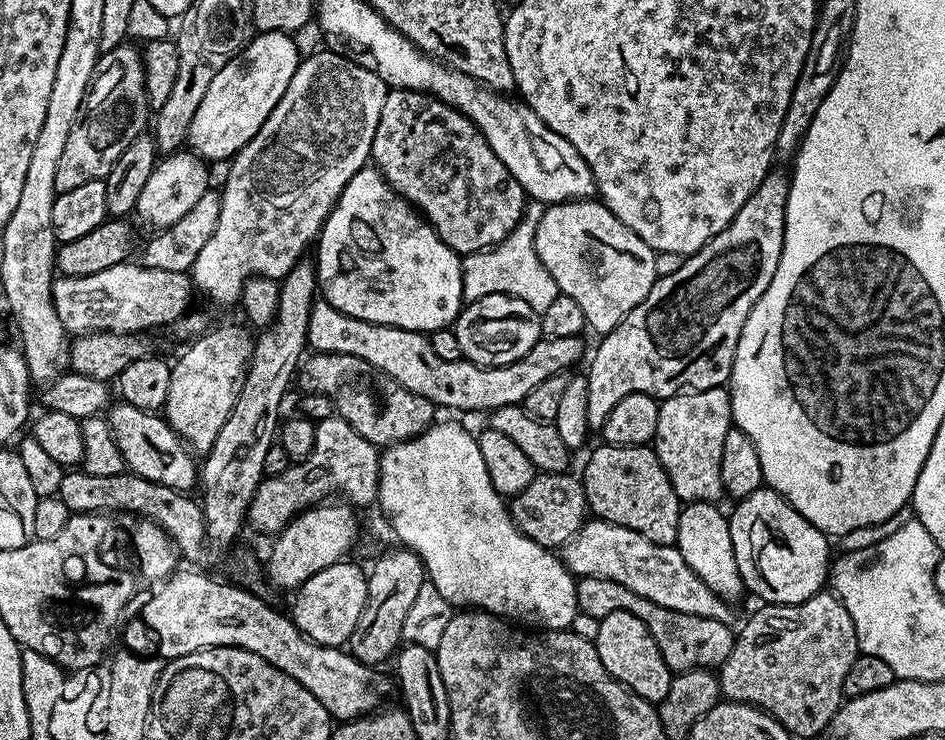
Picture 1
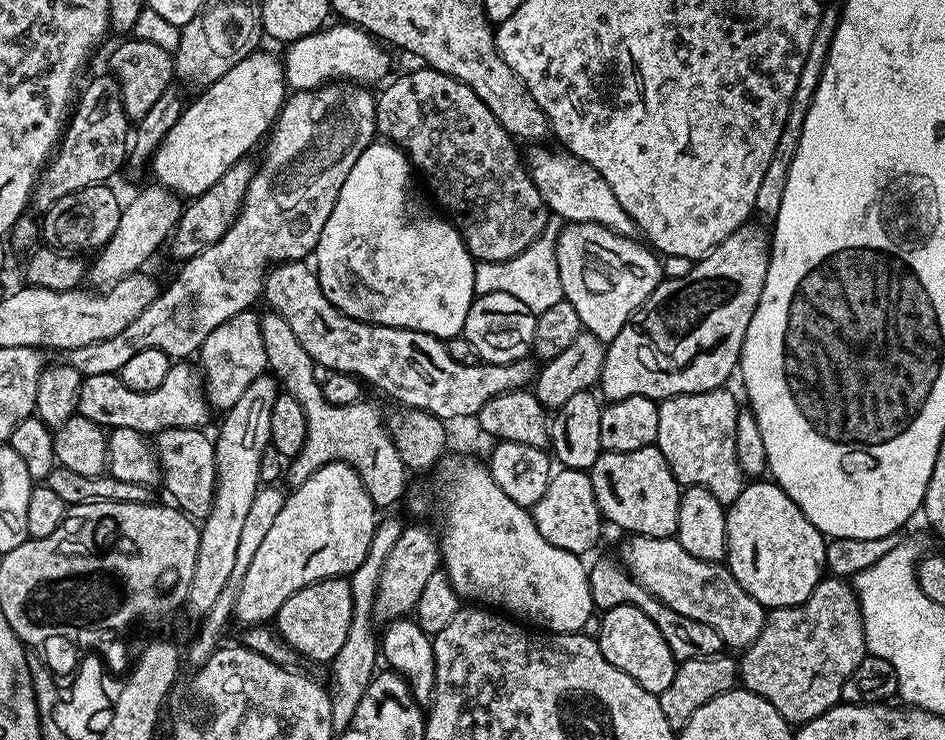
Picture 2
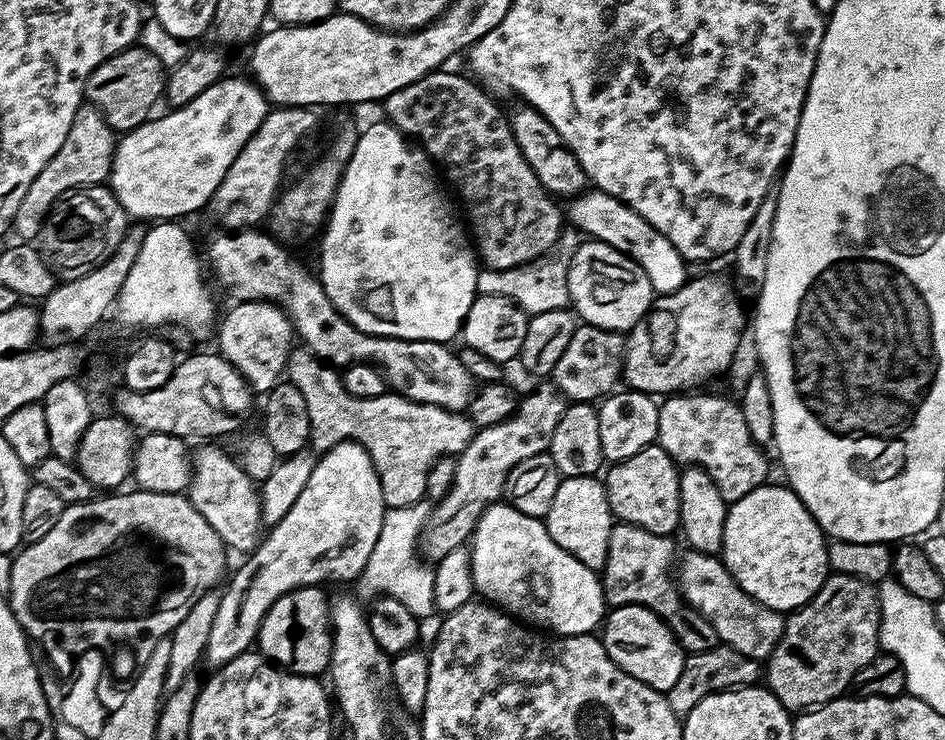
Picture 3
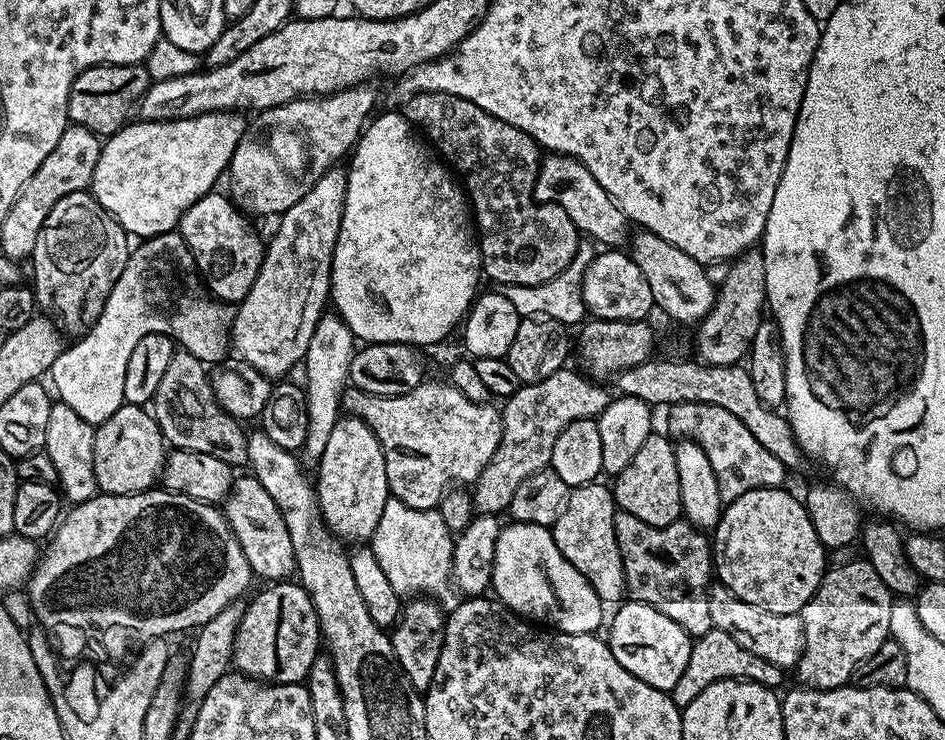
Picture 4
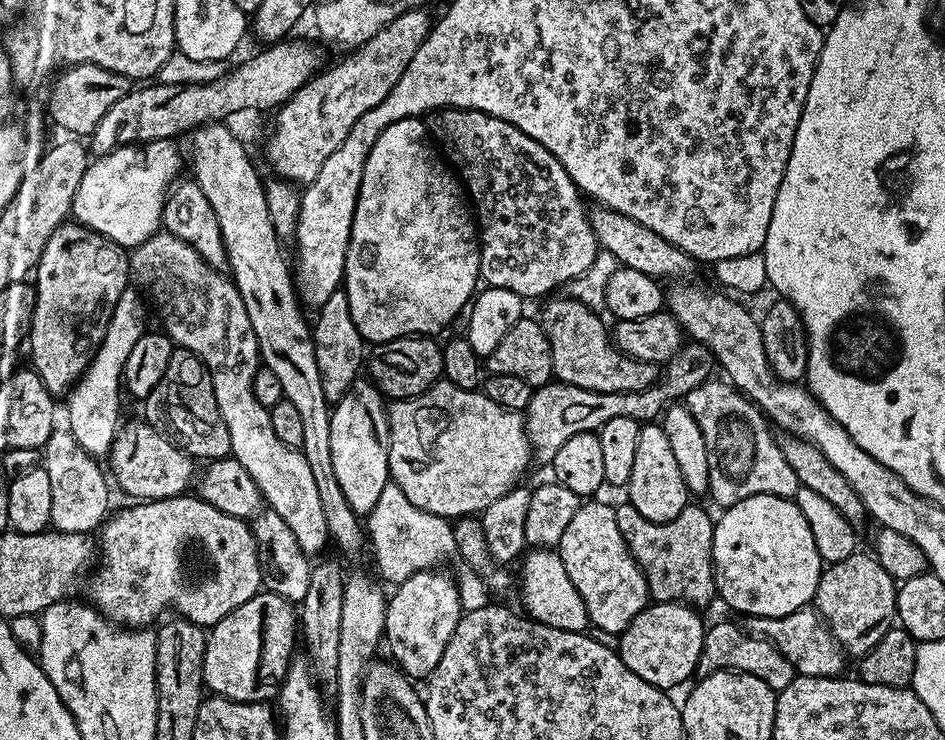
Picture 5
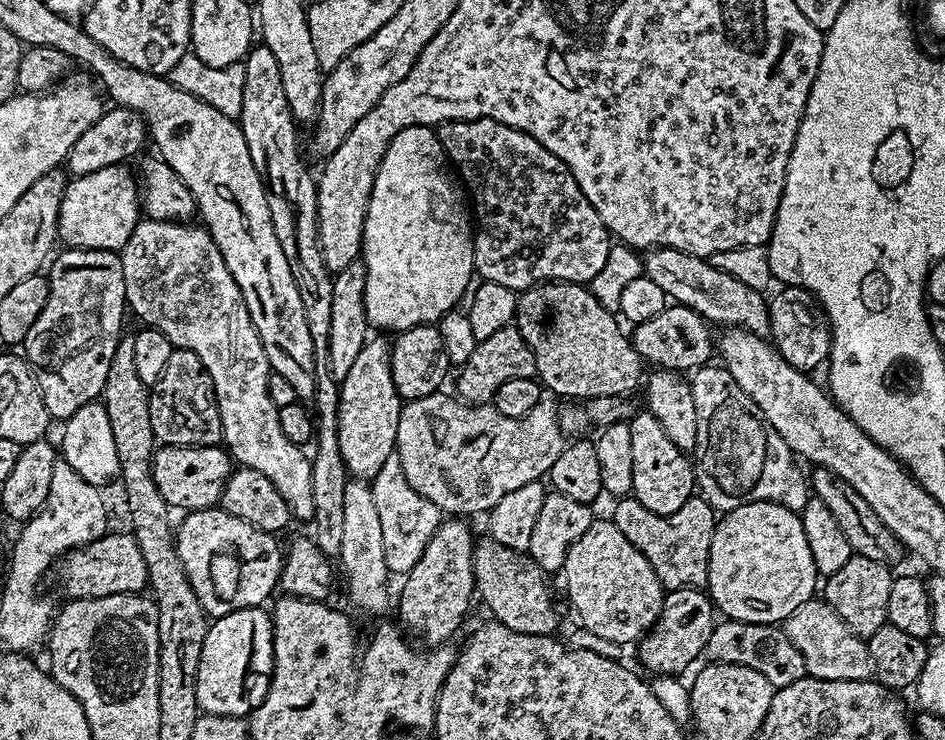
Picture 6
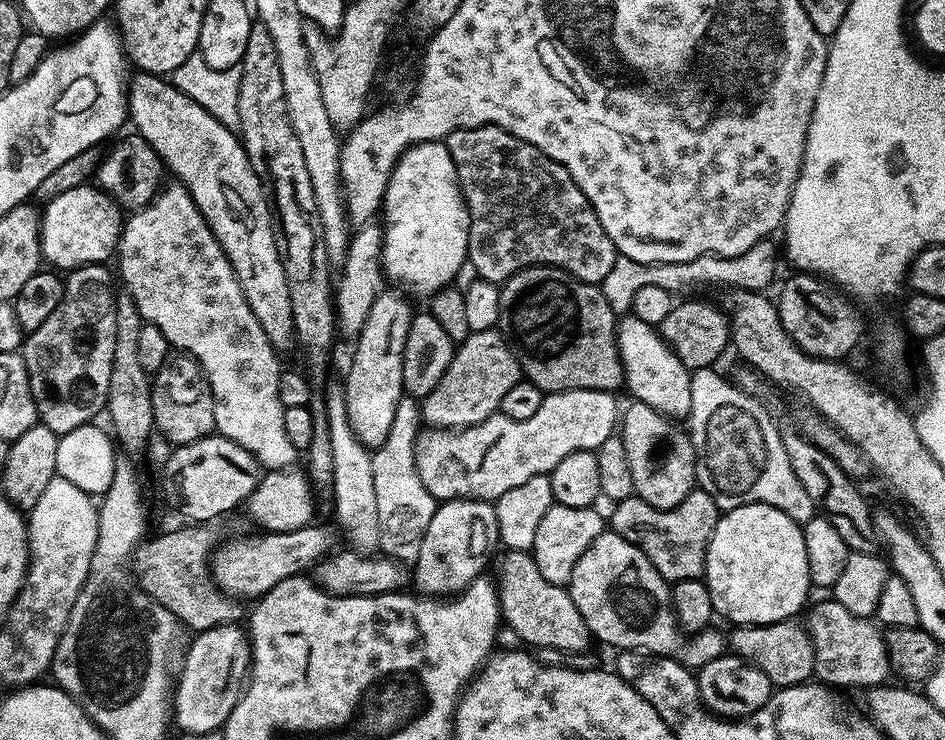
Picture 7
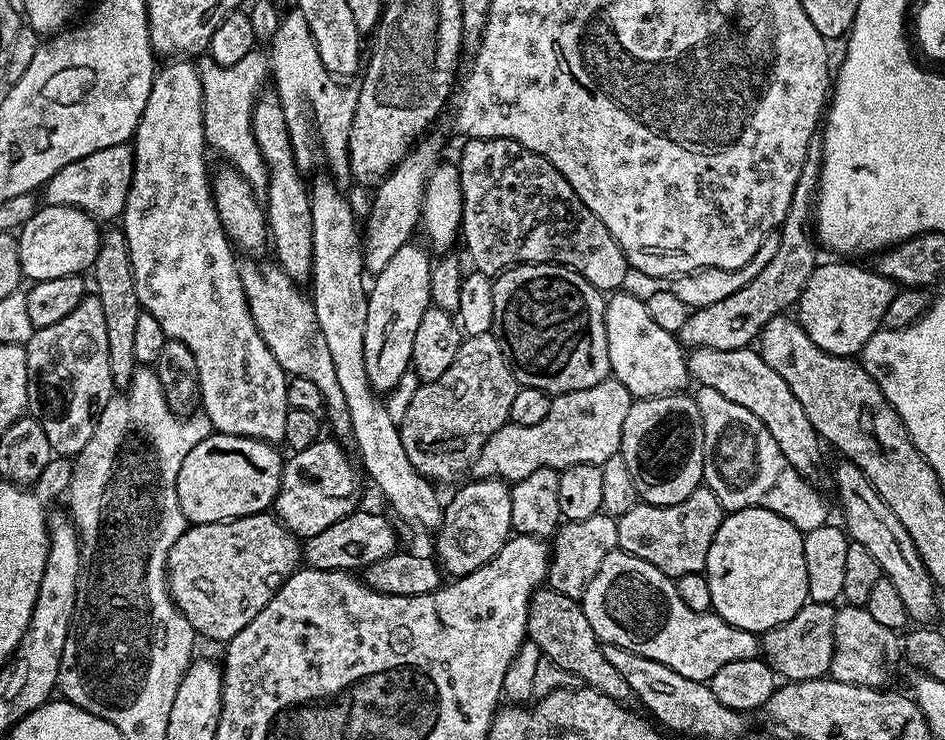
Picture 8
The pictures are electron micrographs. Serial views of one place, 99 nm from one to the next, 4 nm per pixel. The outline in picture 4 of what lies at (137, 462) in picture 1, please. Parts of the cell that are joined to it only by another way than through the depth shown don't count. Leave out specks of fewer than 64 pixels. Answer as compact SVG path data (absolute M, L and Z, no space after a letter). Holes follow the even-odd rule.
M245 474L241 480L239 477L233 483L231 492L223 501L222 511L250 562L253 577L260 579L261 576L264 582L280 582L296 572L296 551L290 542L290 530L286 530L286 522L274 502L274 498L270 498L270 494L266 494L266 486L262 486L262 482L258 482L255 476Z

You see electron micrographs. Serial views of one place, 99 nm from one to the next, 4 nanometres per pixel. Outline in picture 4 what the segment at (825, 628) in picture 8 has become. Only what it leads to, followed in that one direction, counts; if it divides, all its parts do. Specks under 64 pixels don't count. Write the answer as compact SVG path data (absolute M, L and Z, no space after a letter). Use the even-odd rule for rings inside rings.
M712 627L706 634L693 639L686 670L682 670L678 682L674 682L670 695L674 703L680 709L684 709L686 706L690 706L690 702L694 702L694 698L698 698L698 694L702 694L702 690L706 690L706 686L710 686L714 682L752 680L755 684L776 690L779 689L778 686L783 682L784 676L786 676L785 669L778 667L774 662L766 662L762 658L750 654L750 650L742 650L742 646L738 646L738 642L734 642L734 638L730 638L730 634Z

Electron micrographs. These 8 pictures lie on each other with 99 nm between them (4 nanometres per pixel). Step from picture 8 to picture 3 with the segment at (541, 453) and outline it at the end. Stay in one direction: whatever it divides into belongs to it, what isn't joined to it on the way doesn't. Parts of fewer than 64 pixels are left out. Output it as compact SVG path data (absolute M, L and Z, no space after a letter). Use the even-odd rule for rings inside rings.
M303 346L293 347L288 356L286 380L287 383L298 386L302 399L310 410L311 451L323 454L344 440L354 440L363 446L368 451L370 462L374 462L378 482L382 486L382 498L389 508L406 507L425 499L428 491L426 478L434 462L443 456L459 456L462 450L466 450L474 435L474 425L464 412L451 412L438 406L419 404L399 394L385 394L378 398L354 398L354 394L346 390L341 373L312 355Z

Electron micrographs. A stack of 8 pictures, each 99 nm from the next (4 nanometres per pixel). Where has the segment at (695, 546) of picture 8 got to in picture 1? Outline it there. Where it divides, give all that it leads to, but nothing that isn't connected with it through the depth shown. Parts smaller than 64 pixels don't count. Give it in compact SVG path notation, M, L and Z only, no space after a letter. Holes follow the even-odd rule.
M579 577L576 593L580 611L590 614L590 618L605 620L611 612L634 614L634 618L648 627L654 642L658 642L658 650L662 650L662 658L673 674L699 668L716 670L726 662L726 658L730 658L736 632L727 624L714 622L714 618L698 618L658 606L658 602L650 602L650 598L642 598L642 594L634 594L634 590L626 590L626 586L618 586L618 582L606 578Z

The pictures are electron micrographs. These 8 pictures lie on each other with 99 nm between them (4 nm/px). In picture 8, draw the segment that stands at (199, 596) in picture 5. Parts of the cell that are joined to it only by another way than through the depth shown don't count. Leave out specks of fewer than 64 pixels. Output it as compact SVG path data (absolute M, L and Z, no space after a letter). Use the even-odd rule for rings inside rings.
M351 512L346 518L334 522L334 526L326 526L322 534L307 537L302 544L302 560L309 568L346 572L363 570L397 551L396 532L392 524L384 516L376 512Z

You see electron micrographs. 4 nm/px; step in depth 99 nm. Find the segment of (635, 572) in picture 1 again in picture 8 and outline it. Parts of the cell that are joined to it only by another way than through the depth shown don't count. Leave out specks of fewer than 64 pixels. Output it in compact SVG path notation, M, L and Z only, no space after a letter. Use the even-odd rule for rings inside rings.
M843 607L836 608L831 679L846 682L850 686L884 688L900 660L902 664L901 637L893 629L881 626L868 612L867 607Z

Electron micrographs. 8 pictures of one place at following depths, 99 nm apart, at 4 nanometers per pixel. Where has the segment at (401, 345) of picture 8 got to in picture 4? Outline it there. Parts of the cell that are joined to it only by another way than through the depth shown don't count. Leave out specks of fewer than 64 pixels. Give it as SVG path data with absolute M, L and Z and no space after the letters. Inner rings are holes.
M351 414L340 418L327 439L318 473L320 477L314 480L316 503L329 533L344 540L371 541L390 493L382 446L370 425Z

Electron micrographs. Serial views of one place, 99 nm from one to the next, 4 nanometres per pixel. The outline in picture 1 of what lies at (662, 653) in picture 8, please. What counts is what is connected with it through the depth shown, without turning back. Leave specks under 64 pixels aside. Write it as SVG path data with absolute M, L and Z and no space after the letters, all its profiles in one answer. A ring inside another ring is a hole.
M568 472L537 474L519 496L511 497L510 511L520 532L549 550L559 549L583 526L590 509L583 483Z

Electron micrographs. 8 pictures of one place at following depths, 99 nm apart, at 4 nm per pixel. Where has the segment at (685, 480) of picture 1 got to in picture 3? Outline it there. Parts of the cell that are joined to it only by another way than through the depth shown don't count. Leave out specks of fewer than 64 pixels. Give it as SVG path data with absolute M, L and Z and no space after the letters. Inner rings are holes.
M672 394L665 399L668 401L660 404L656 435L660 447L666 450L666 454L670 454L670 458L675 460L677 465L706 470L706 474L714 478L714 486L718 486L725 502L746 498L750 490L762 487L769 479L768 460L764 457L765 449L756 444L754 438L750 438L750 430L746 430L746 418L742 418L742 410L735 399L692 395L696 394Z

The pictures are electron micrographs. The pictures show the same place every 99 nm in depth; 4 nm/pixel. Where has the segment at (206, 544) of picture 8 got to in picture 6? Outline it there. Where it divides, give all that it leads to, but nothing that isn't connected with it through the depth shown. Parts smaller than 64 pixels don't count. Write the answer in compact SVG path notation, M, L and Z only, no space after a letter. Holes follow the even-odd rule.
M109 530L102 538L81 548L73 548L60 557L54 568L54 576L55 572L68 600L93 600L123 592L140 594L149 587L146 558L142 558L136 537L128 530Z

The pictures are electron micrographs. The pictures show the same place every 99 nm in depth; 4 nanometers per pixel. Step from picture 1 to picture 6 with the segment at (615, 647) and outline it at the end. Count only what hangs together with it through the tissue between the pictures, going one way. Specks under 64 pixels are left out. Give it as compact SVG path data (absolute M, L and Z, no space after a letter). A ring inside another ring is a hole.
M699 588L671 589L667 593L666 600L667 603L660 611L660 617L656 620L656 625L639 640L638 649L640 648L640 660L649 668L649 673L661 676L676 676L677 674L684 674L680 672L686 671L707 649L708 639L714 627L714 619L712 620L714 605L712 597L708 595L707 591Z

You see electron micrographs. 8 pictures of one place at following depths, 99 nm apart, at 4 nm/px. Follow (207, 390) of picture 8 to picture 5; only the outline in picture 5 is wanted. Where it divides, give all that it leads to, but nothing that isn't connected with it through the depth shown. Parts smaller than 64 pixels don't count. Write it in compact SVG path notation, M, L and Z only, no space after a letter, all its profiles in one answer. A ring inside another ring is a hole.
M155 232L146 242L130 252L130 276L148 291L156 312L160 315L163 331L173 345L193 352L212 376L214 398L217 399L217 408L221 412L229 428L231 455L242 466L246 466L246 474L254 478L260 495L267 507L290 526L298 546L309 554L320 552L324 547L329 547L330 537L326 526L326 514L322 514L322 501L318 499L318 482L314 482L314 474L306 463L303 451L299 448L286 446L274 434L270 426L270 411L258 402L256 397L256 374L262 367L260 347L256 341L254 330L250 326L250 314L246 314L246 306L242 302L242 294L238 294L235 284L227 275L221 274L217 269L210 267L198 253L186 242L174 238L169 232Z

